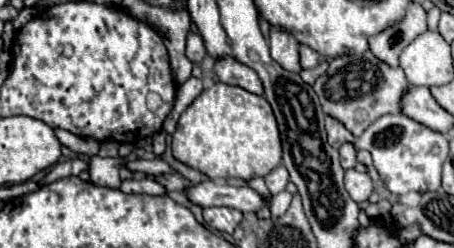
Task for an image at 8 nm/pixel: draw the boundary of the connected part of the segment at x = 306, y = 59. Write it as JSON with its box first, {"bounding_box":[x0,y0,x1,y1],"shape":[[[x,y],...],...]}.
{"bounding_box":[300,45,320,69],"shape":[[[302,45],[300,47],[300,65],[302,69],[314,69],[320,63],[320,55],[316,51],[312,51],[310,47]]]}

